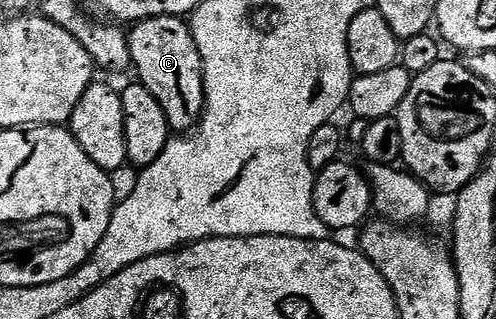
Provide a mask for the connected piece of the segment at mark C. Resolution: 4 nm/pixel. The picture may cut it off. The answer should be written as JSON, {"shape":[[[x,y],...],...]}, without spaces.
{"shape":[[[151,18],[145,22],[137,22],[127,31],[128,51],[132,57],[132,66],[138,77],[139,85],[145,86],[162,104],[162,112],[166,112],[169,131],[191,132],[195,130],[204,116],[204,62],[198,52],[198,44],[194,44],[189,23],[182,18]]]}

